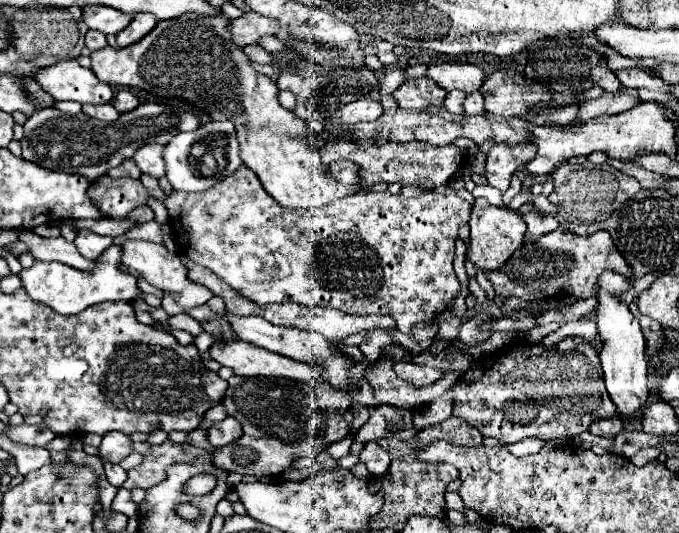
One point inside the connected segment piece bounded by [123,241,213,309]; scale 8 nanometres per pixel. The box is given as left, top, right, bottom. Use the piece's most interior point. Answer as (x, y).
(155, 264)

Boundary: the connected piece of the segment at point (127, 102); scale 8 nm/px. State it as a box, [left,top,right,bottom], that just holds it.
[113,89,139,113]

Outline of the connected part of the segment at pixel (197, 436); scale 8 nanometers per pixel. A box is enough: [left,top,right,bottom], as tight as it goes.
[187,427,216,452]

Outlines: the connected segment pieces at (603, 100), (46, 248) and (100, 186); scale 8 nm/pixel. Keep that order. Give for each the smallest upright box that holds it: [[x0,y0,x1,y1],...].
[[577,93,641,121],[19,231,95,269],[89,175,149,219]]

